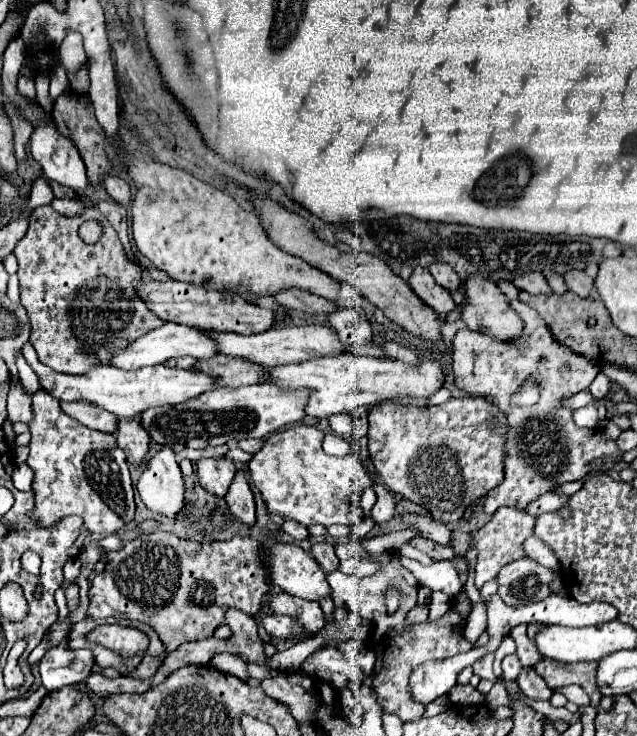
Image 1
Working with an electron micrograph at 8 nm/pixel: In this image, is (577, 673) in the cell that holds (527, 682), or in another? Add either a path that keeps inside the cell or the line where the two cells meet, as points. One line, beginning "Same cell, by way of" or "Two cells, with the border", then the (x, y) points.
Two cells, with the border (535, 667), (536, 672), (540, 676), (542, 676), (542, 678), (546, 681), (546, 684), (554, 691)

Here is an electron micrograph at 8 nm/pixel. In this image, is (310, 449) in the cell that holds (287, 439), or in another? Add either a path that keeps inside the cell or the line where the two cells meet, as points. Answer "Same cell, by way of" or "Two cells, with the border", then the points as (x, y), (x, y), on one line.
Same cell, by way of (297, 446)

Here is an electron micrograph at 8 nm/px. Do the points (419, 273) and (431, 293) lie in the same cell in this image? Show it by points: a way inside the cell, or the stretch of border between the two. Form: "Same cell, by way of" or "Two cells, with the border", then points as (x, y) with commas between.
Same cell, by way of (420, 285)

